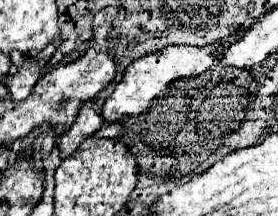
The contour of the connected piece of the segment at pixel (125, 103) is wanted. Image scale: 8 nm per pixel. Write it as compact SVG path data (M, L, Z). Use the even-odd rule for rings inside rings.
M237 27L229 37L223 37L219 41L213 41L209 45L203 47L193 47L193 45L167 45L161 51L149 53L145 57L135 59L127 69L123 79L115 85L115 91L111 93L111 97L105 101L101 115L105 121L113 123L113 121L125 121L131 115L139 115L143 113L149 103L161 95L161 91L175 79L183 79L183 77L191 77L191 75L199 75L203 71L207 71L211 65L217 63L217 51L225 51L225 47L229 43L235 43L241 35L245 33L243 27Z

